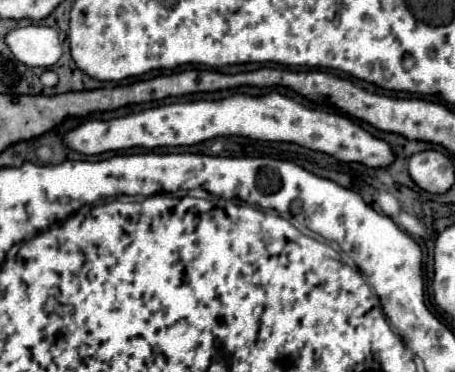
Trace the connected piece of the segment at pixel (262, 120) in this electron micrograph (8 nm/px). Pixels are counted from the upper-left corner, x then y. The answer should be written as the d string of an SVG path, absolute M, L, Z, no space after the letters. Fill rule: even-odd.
M269 91L265 95L245 95L235 93L219 101L187 101L143 109L137 113L129 113L125 117L115 117L109 121L89 119L79 127L67 131L63 141L69 149L75 149L83 155L99 155L105 151L131 149L131 147L179 147L179 145L195 145L221 135L239 135L257 141L289 141L301 147L321 151L337 157L345 163L361 163L365 167L389 167L395 161L391 145L383 139L373 137L369 131L361 129L349 117L309 109L303 103L281 95L279 91Z

